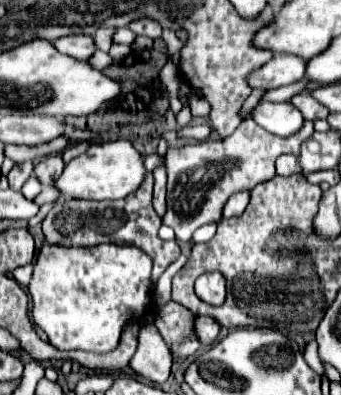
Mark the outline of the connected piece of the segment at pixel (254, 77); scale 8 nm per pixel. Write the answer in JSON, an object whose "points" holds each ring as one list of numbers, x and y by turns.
{"points":[[274,55,270,63,254,71,248,79,250,87,260,89,276,89,282,85,296,83,306,73,306,59,298,59,298,55]]}

